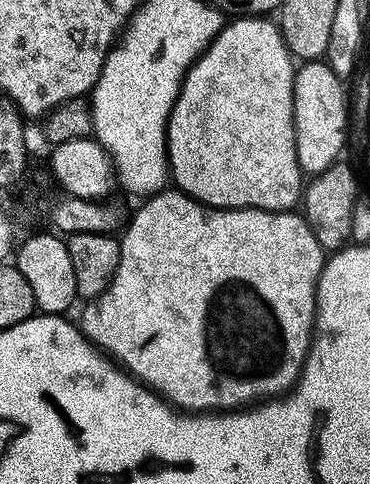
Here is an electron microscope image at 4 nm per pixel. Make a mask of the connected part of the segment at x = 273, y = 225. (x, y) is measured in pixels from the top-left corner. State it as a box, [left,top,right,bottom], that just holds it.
[81,188,325,412]

